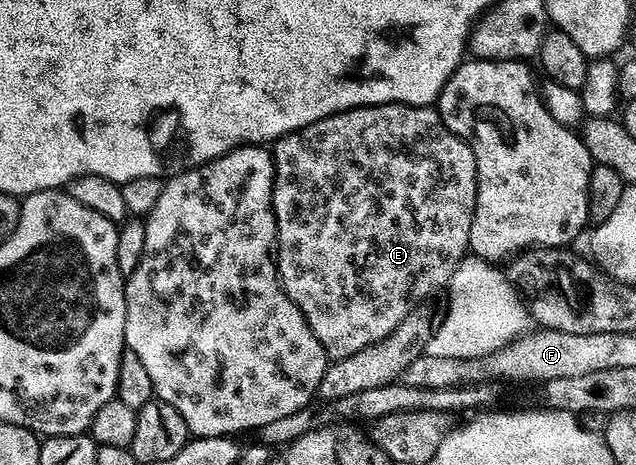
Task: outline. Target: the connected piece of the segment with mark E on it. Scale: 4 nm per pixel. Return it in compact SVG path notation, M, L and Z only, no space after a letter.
M363 105L347 109L282 135L271 146L270 152L276 168L272 210L276 216L276 270L280 273L280 284L288 298L300 308L306 323L310 323L310 331L318 335L318 343L322 343L332 361L341 361L354 355L354 351L362 351L362 347L370 347L386 339L396 330L398 323L406 319L406 315L423 306L427 297L447 286L458 263L469 252L468 240L476 206L474 151L470 151L464 140L453 135L435 108L427 105Z

